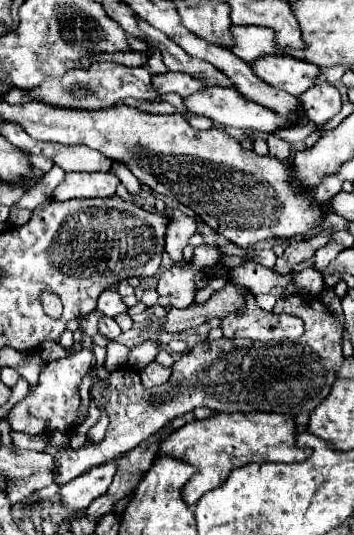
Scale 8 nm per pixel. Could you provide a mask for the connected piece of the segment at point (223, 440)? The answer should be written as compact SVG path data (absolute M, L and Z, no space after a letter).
M214 412L210 418L190 422L170 434L158 454L172 454L198 466L198 474L184 486L184 500L190 506L194 506L206 492L218 488L230 476L230 470L250 462L302 462L310 456L308 450L296 446L296 422L282 414L268 412Z

